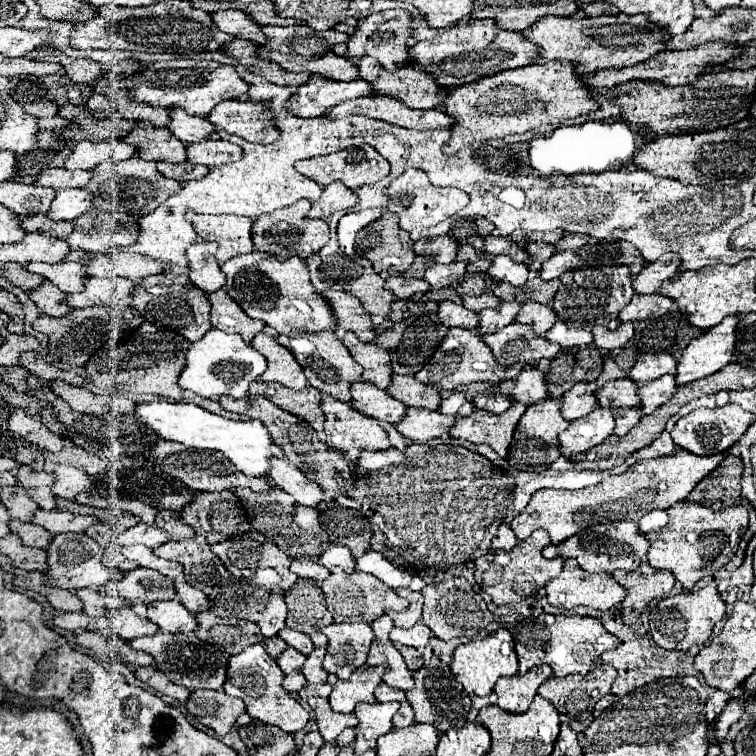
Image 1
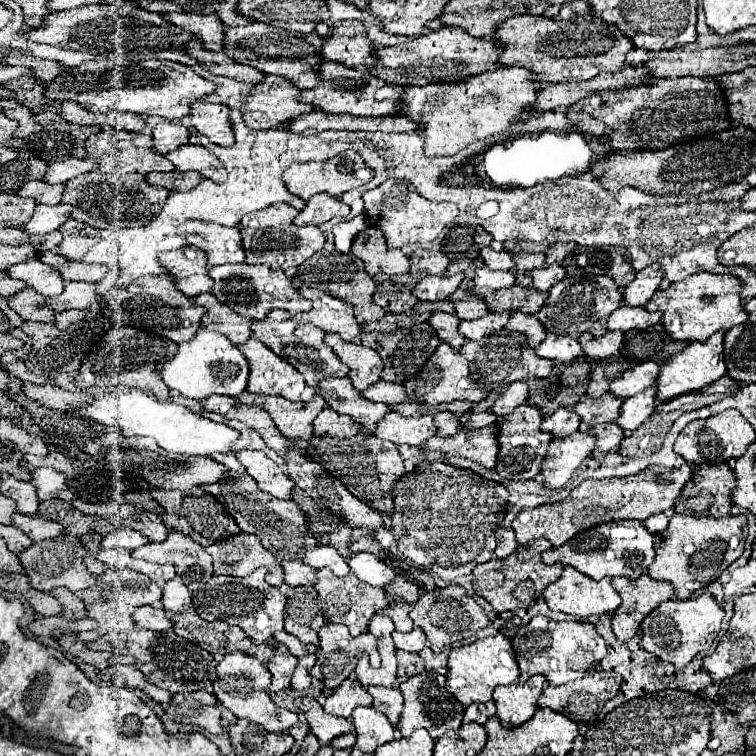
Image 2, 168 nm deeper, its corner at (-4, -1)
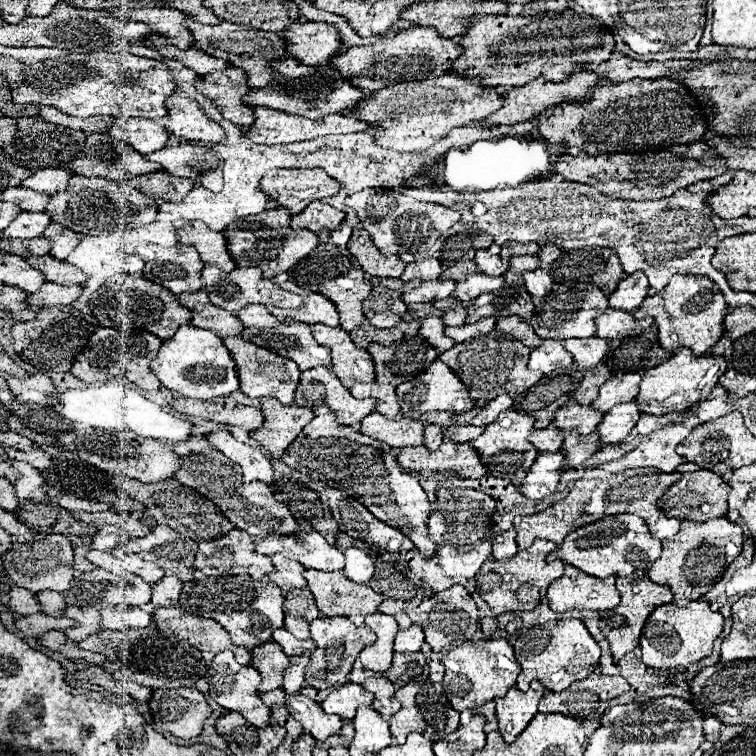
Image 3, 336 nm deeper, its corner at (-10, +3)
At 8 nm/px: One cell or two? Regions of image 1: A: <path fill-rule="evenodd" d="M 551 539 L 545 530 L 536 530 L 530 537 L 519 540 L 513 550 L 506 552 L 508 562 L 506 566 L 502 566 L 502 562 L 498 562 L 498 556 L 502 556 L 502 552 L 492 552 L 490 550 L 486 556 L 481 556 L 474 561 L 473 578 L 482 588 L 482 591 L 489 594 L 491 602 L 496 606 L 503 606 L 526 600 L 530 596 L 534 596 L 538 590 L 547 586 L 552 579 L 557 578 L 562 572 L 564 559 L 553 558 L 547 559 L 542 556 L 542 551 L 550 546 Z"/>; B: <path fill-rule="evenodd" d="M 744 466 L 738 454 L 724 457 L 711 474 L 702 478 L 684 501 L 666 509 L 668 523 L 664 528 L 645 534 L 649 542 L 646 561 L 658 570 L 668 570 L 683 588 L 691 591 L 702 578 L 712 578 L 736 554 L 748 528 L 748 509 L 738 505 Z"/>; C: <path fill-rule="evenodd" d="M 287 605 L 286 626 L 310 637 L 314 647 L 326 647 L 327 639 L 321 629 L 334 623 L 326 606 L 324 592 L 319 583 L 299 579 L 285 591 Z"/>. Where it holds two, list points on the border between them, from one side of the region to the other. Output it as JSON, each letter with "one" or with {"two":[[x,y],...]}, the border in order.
{"A":"one","B":{"two":[[684,499],[702,503],[712,510],[721,510],[730,505],[737,504]]},"C":"one"}

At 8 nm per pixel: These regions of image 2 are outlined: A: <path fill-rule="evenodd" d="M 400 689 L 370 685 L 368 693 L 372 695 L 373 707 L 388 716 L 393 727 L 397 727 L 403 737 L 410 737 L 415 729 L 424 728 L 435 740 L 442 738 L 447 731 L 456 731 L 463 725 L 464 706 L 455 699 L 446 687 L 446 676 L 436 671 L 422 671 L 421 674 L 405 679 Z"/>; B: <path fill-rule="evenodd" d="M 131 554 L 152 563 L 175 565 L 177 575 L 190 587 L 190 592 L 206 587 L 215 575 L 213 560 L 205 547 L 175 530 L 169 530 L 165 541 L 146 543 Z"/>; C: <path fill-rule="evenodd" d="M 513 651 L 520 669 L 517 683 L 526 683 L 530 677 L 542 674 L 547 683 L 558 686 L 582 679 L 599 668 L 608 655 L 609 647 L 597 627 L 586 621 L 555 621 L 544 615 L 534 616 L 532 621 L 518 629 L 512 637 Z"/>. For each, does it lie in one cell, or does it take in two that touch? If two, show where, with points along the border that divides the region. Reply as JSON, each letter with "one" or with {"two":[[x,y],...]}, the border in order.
{"A":{"two":[[400,689],[399,691],[403,697],[403,708],[397,727]]},"B":"one","C":"one"}

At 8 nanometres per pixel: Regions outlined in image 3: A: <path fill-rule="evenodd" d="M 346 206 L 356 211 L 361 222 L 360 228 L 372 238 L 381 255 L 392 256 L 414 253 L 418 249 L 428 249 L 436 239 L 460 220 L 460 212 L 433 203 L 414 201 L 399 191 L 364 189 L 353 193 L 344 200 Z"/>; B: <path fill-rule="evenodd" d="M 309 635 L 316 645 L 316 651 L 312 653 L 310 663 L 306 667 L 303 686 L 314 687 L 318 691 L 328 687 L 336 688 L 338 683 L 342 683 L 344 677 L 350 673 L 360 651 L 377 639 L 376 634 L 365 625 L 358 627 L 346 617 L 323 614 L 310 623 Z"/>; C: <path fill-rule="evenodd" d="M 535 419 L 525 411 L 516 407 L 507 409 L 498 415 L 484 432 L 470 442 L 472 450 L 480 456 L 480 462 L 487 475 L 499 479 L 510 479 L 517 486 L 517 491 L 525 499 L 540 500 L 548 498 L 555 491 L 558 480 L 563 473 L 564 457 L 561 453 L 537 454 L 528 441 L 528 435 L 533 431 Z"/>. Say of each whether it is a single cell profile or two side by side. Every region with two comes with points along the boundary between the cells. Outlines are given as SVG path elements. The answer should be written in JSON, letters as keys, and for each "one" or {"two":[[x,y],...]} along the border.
{"A":"one","B":"one","C":{"two":[[537,454],[525,471],[525,475],[515,483]]}}

